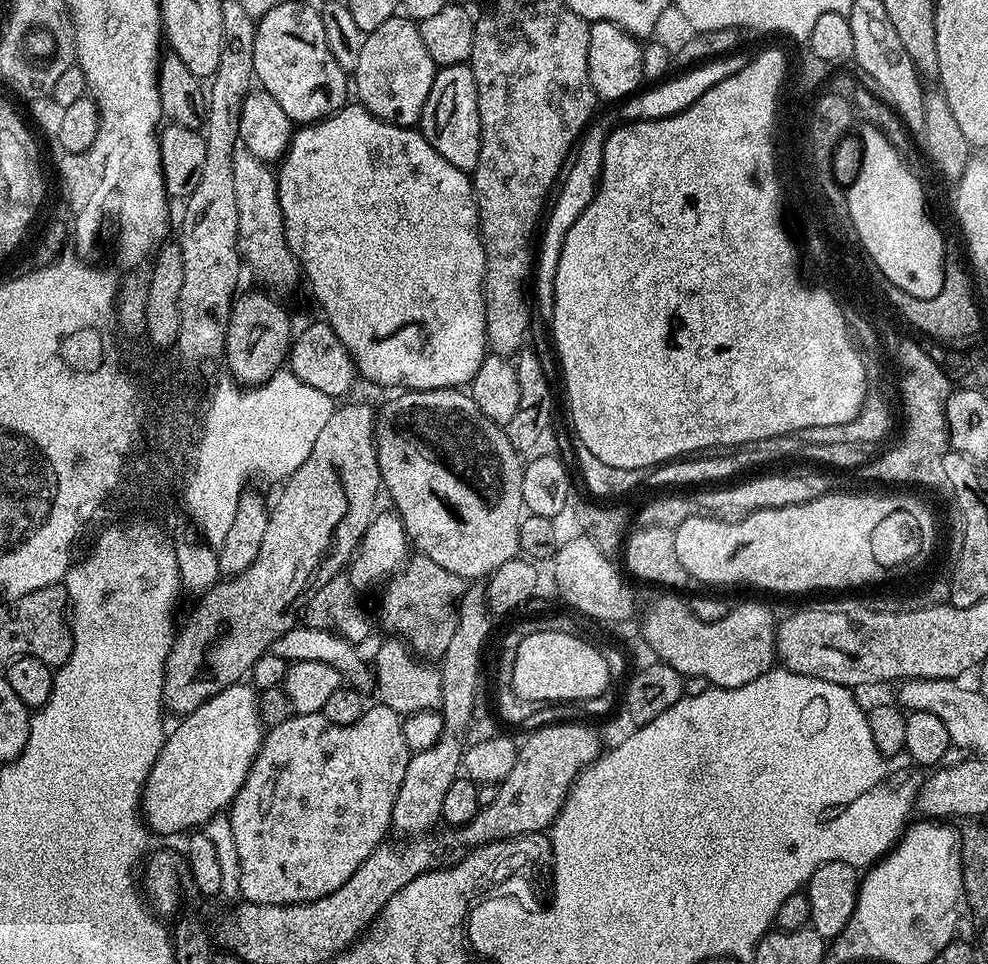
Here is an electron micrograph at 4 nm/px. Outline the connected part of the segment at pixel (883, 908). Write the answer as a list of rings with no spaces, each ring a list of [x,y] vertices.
[[[921,820],[911,823],[904,835],[897,841],[896,847],[881,857],[863,873],[868,884],[860,881],[860,893],[868,894],[868,900],[858,900],[860,907],[860,924],[864,924],[864,932],[872,936],[872,924],[888,924],[888,916],[938,916],[952,908],[954,898],[963,899],[964,874],[962,865],[961,841],[953,827],[942,826],[940,822]]]

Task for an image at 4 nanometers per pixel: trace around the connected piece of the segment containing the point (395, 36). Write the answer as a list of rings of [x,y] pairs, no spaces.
[[[403,14],[391,16],[378,30],[369,32],[365,38],[365,45],[362,46],[358,56],[357,68],[354,71],[354,92],[358,95],[359,103],[363,104],[368,111],[375,114],[379,120],[389,124],[402,124],[405,126],[415,125],[416,119],[424,112],[424,107],[429,107],[430,97],[434,92],[438,66],[426,54],[426,46],[422,43],[420,29],[413,21]]]

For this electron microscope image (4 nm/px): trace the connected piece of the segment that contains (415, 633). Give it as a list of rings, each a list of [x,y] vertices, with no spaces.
[[[416,554],[387,584],[388,589],[380,600],[380,620],[388,631],[385,633],[395,634],[417,656],[429,662],[443,661],[446,646],[450,646],[450,638],[454,638],[456,609],[462,595],[461,577],[447,572],[429,556]]]

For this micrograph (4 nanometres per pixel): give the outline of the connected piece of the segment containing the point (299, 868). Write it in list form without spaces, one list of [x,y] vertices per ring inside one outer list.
[[[376,702],[374,706],[365,707],[362,718],[350,726],[334,726],[321,713],[306,714],[305,716],[291,715],[286,722],[271,725],[267,729],[260,753],[252,763],[246,782],[232,799],[230,811],[227,813],[234,826],[234,842],[238,842],[238,858],[241,866],[240,895],[250,904],[309,904],[342,886],[370,858],[370,854],[379,844],[385,843],[387,832],[392,828],[392,811],[398,798],[398,790],[402,786],[402,778],[406,778],[406,766],[410,749],[406,746],[404,737],[404,722],[394,710],[385,704]]]

